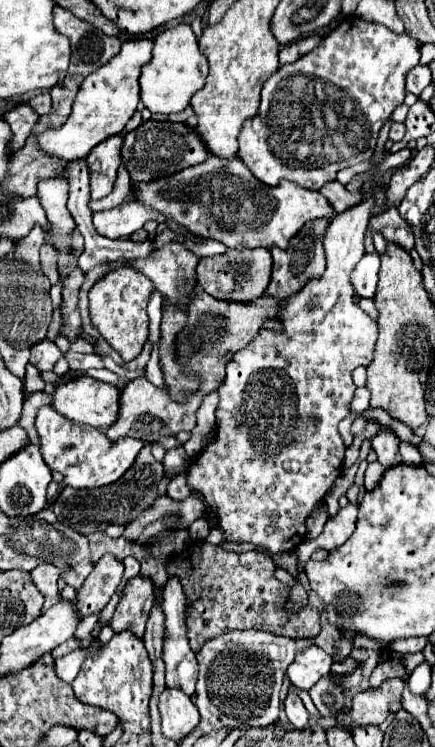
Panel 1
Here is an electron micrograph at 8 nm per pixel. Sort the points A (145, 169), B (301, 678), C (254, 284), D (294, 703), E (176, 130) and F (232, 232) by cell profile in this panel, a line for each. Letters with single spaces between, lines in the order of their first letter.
A E
B
C
D
F

